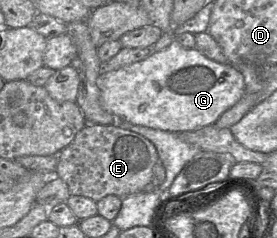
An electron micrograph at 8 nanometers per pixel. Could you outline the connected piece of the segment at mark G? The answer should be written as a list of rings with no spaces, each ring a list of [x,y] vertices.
[[[176,40],[144,60],[101,72],[97,86],[101,105],[116,118],[173,133],[215,124],[245,92],[244,77],[236,68],[207,58],[197,48],[185,48]]]

